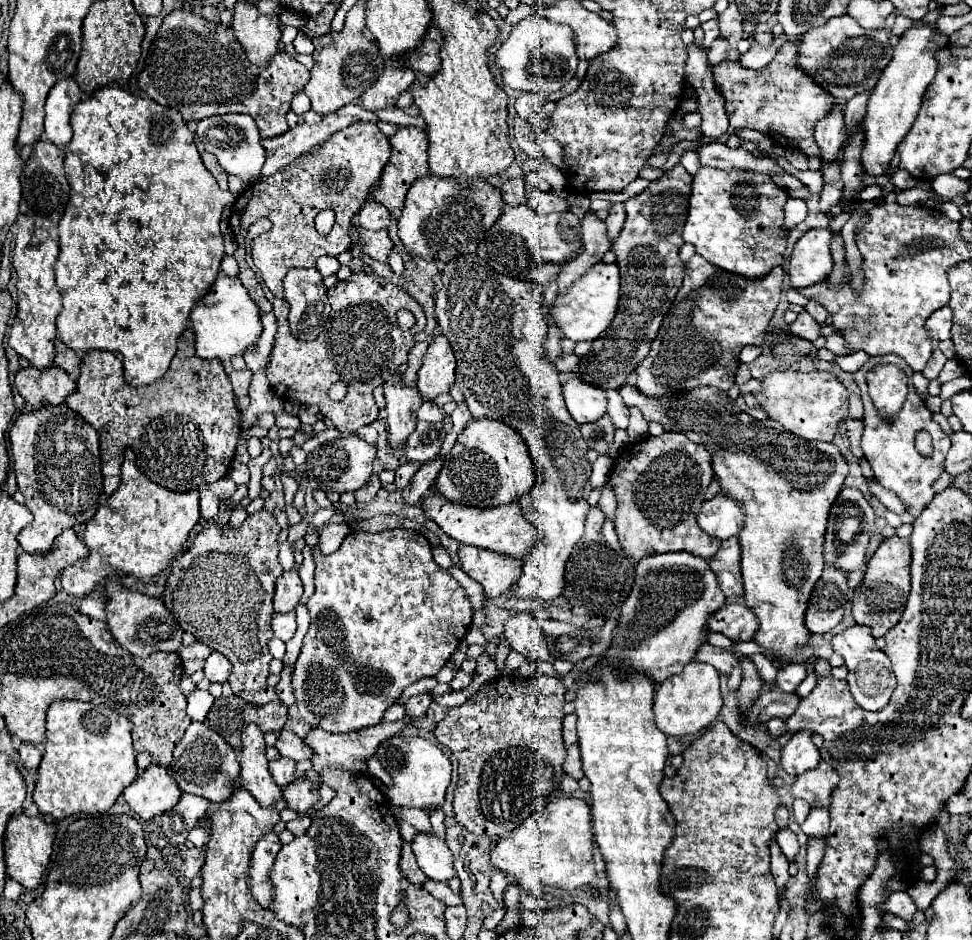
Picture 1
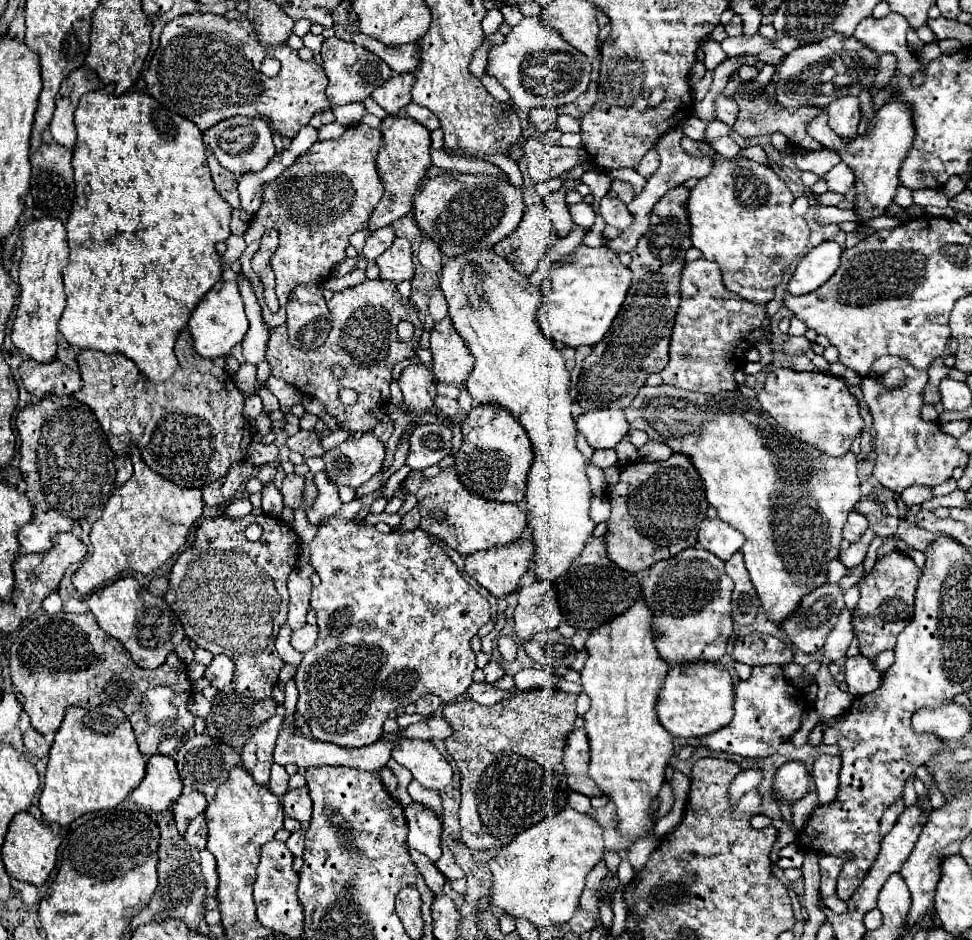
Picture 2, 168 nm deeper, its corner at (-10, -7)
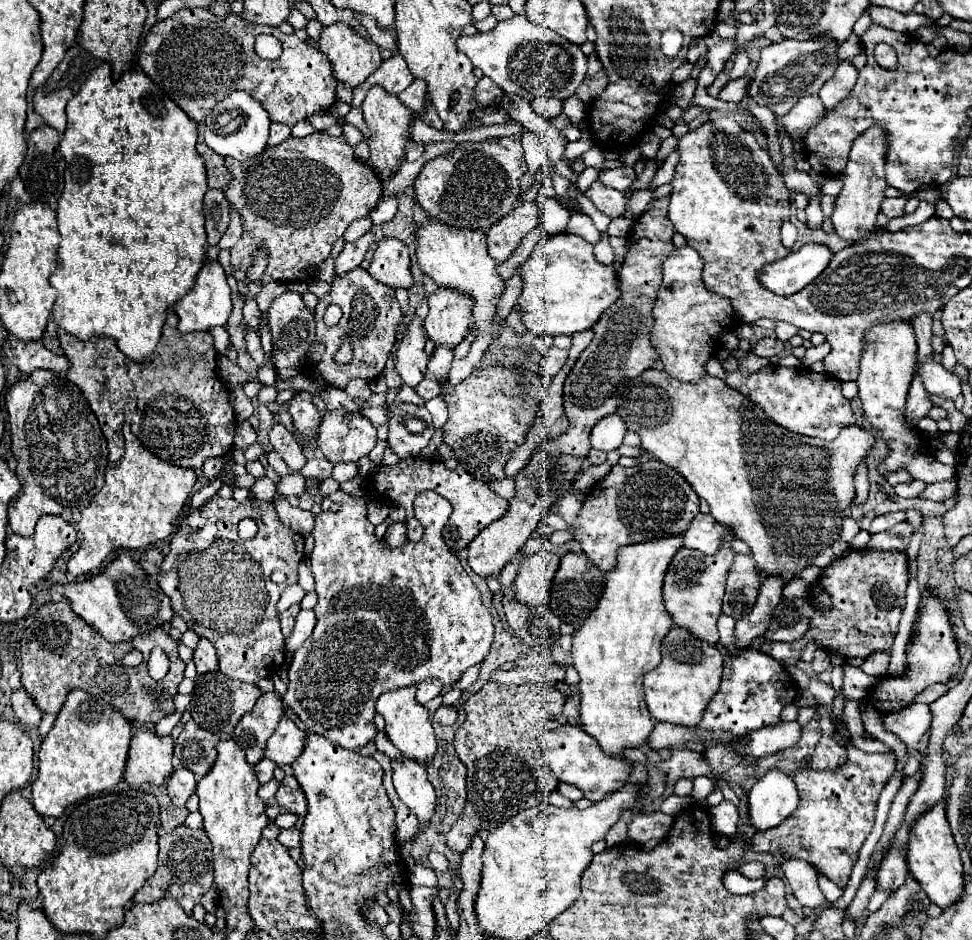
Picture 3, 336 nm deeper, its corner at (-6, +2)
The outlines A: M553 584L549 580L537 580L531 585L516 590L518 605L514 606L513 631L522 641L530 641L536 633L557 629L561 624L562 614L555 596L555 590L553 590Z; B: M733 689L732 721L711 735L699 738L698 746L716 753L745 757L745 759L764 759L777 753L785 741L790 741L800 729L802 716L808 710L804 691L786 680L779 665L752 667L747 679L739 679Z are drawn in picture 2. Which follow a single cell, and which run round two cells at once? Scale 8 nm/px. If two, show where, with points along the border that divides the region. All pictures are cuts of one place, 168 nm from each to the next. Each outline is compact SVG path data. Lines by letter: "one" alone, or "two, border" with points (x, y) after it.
A: one
B: one

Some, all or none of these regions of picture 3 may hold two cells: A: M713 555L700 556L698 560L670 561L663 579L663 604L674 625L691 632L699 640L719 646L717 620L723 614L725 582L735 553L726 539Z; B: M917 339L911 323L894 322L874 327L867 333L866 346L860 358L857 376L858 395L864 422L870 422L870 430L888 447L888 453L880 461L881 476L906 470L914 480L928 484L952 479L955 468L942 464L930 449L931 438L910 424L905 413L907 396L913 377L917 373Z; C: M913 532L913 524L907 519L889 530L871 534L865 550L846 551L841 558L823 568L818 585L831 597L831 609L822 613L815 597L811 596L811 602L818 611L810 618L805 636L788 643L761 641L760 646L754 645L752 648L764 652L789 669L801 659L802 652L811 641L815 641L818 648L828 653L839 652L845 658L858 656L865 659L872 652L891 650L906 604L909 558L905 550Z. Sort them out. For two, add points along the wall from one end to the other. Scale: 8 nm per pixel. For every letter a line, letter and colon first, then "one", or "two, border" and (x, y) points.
A: one
B: one
C: two, border (865, 548), (867, 551), (882, 549), (899, 549), (904, 551)

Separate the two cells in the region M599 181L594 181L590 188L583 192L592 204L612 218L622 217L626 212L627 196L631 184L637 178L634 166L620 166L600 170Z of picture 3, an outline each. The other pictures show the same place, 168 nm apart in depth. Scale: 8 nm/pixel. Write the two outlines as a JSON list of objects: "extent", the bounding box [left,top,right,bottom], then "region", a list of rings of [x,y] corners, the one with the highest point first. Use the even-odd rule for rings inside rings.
[{"extent":[599,166,637,193],"region":[[[620,166],[618,168],[610,168],[600,170],[599,182],[604,186],[609,186],[626,193],[630,190],[631,184],[637,178],[634,166]]]},{"extent":[583,181,627,218],"region":[[[594,181],[586,192],[583,192],[592,204],[603,212],[606,216],[612,218],[622,217],[626,212],[627,196],[625,193],[615,188],[604,186],[599,181]]]}]

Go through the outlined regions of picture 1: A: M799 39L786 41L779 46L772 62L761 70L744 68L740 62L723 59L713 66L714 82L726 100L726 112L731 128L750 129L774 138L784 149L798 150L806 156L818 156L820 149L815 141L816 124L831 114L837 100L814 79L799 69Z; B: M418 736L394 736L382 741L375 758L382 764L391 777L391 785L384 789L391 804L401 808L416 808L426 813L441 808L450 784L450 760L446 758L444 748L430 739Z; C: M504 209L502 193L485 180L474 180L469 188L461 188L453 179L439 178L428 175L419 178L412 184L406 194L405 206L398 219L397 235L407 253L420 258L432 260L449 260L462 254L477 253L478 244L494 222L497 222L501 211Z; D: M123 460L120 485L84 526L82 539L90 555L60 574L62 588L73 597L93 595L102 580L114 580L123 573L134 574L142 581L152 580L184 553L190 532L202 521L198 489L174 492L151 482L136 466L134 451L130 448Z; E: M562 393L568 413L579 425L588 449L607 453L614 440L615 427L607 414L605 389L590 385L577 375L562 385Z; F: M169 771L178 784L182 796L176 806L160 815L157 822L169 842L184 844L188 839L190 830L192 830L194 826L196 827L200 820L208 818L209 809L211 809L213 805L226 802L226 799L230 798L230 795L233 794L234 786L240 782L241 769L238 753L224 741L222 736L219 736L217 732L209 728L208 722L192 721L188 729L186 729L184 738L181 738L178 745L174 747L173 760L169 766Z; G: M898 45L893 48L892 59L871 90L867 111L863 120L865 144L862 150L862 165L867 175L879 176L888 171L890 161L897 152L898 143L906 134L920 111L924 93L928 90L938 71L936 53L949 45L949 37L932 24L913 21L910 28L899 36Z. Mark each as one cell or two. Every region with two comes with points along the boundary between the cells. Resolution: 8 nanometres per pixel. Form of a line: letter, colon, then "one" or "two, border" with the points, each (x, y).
A: one
B: one
C: one
D: one
E: two, border (606, 413), (596, 420), (579, 425)
F: two, border (182, 793), (189, 792), (204, 797), (212, 805)
G: one

